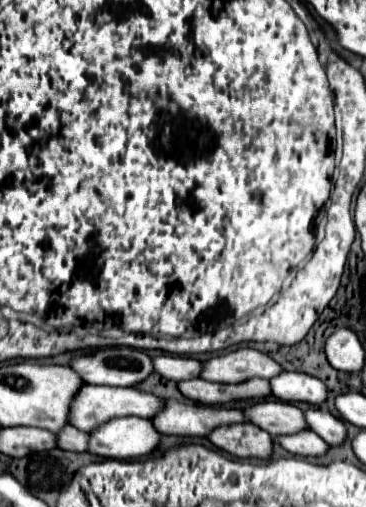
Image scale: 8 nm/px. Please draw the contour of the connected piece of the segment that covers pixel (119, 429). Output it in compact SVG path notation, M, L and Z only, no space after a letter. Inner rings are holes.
M115 417L89 433L87 453L111 459L137 459L159 445L159 433L149 419Z

